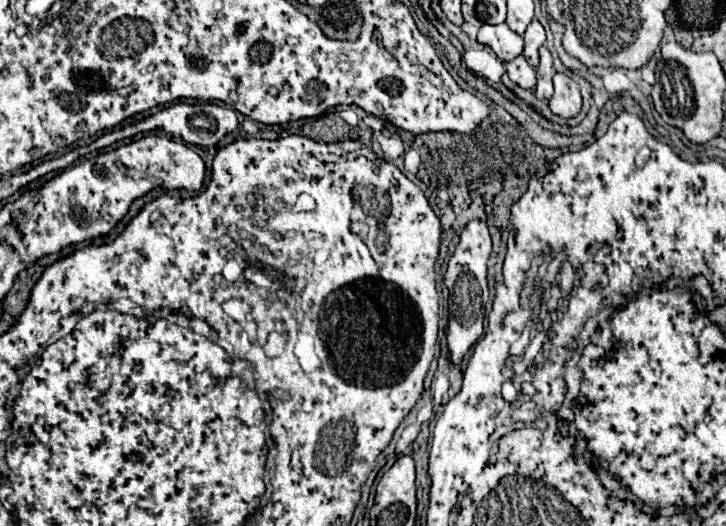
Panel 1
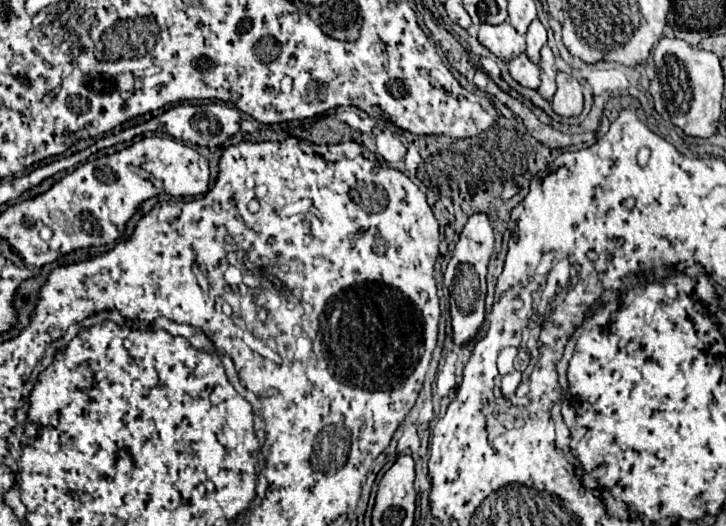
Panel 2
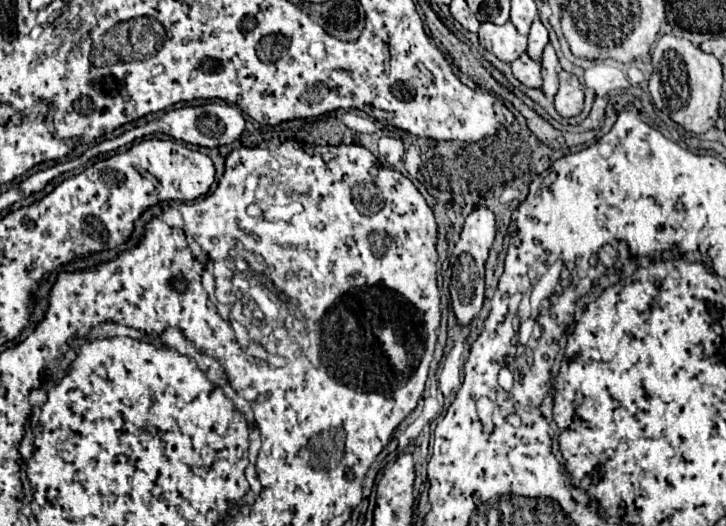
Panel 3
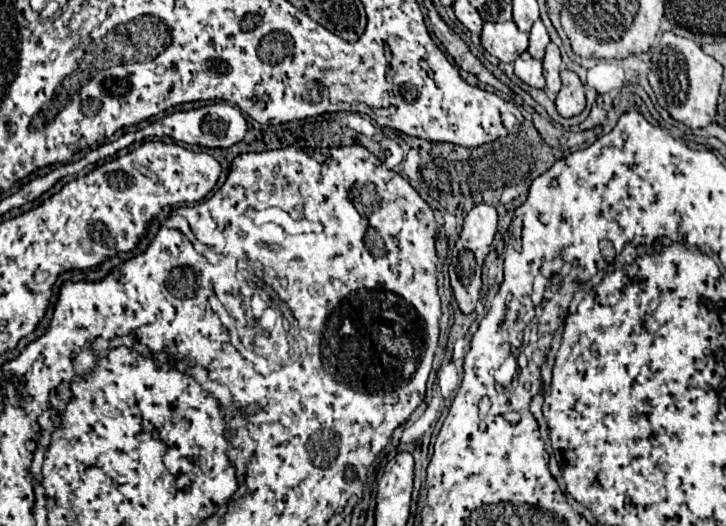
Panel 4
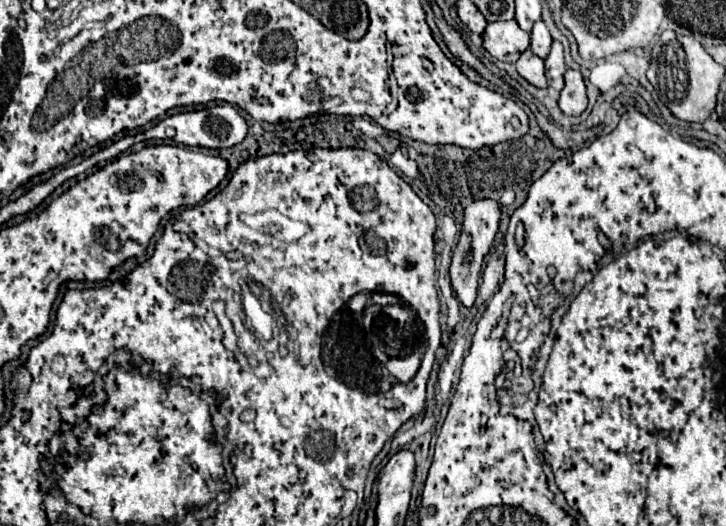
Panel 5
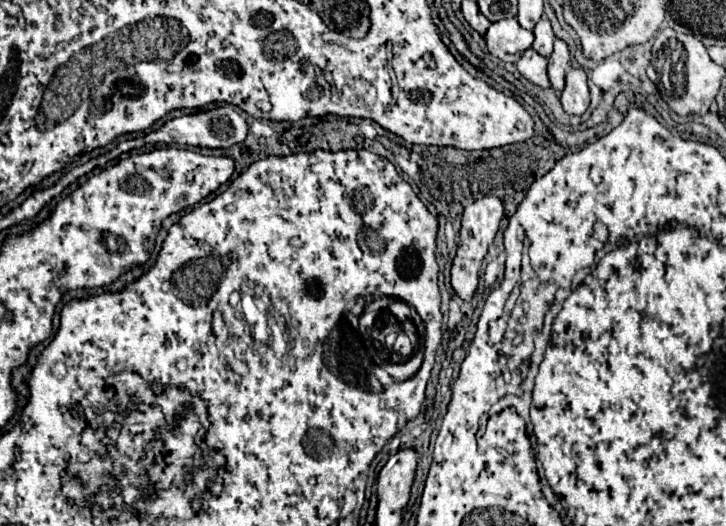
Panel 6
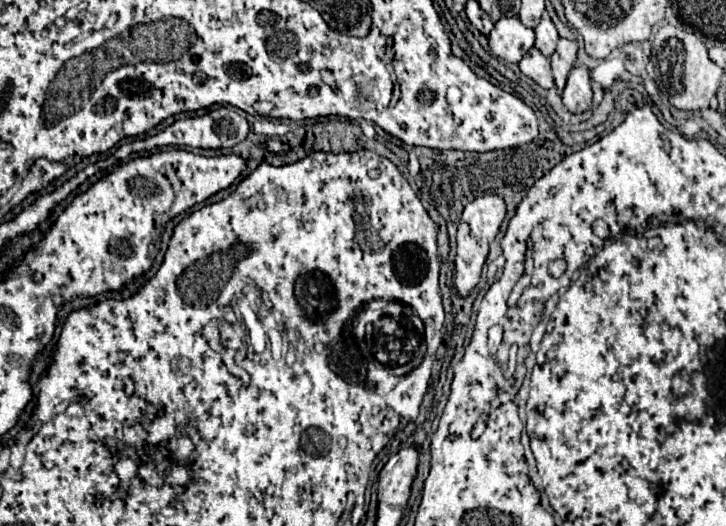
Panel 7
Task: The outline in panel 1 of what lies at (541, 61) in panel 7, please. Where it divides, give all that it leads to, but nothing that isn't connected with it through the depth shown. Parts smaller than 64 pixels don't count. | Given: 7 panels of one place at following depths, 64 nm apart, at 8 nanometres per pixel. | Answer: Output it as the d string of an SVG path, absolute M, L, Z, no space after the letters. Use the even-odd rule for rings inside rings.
M524 56L514 58L512 62L506 64L506 72L514 84L526 90L534 90L536 86L536 70L524 60Z

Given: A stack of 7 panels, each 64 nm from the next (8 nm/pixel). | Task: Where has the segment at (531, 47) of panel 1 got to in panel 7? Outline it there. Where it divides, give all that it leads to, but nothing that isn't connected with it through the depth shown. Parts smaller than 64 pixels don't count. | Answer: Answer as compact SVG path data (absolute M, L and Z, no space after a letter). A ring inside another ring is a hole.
M544 14L540 24L536 26L536 48L544 54L544 56L552 56L552 52L556 50L556 42L558 42L558 32L556 32L556 26L552 24L550 16Z

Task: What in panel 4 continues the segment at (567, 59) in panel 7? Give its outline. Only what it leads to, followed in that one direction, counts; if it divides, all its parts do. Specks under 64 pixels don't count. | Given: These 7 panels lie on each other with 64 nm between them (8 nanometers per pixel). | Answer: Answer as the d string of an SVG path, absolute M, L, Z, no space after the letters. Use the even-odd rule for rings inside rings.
M548 44L548 48L546 48L546 56L544 56L544 60L542 60L542 64L544 64L544 78L546 78L546 92L550 94L548 98L550 100L556 100L556 96L554 94L558 94L560 92L560 70L562 70L562 60L560 60L560 50L558 50L558 46L556 44Z

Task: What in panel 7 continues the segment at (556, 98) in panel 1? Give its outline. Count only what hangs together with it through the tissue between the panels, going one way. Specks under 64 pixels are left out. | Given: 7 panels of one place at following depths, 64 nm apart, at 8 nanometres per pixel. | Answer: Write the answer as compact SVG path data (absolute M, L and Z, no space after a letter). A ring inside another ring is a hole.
M582 66L572 68L572 72L568 74L564 94L562 94L562 102L574 114L582 114L590 108L592 88L590 88L590 74L586 68Z

